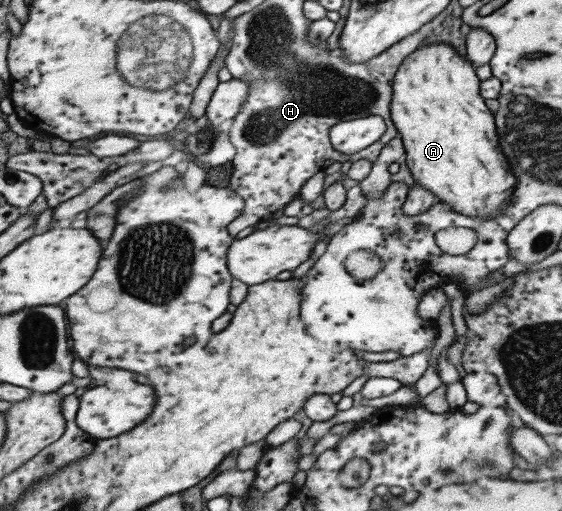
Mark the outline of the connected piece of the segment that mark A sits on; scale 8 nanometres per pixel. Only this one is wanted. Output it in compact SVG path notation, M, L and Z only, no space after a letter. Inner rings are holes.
M447 43L423 45L405 57L395 70L391 80L390 117L401 138L412 179L436 195L439 202L447 204L451 211L482 221L502 214L500 211L508 204L515 181L499 151L495 120L478 92L479 82L472 63L465 56L457 55Z

